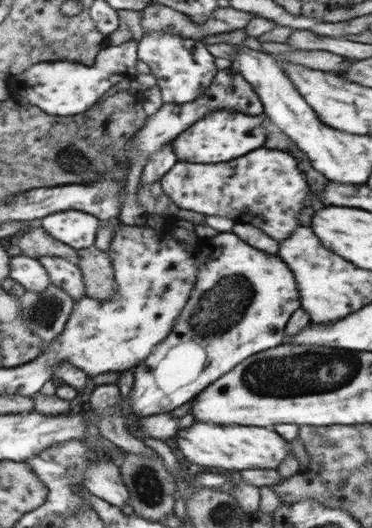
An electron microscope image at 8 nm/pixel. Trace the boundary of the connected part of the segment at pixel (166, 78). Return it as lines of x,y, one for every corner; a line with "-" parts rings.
151,31
144,34
137,45
137,58
150,67
152,75
157,79
164,104
182,105
196,101
198,96
206,93
218,70
215,57
201,40
188,39
163,31

